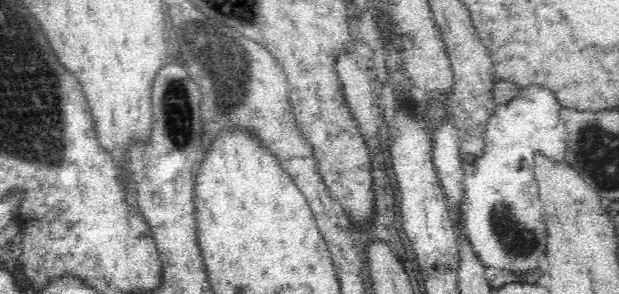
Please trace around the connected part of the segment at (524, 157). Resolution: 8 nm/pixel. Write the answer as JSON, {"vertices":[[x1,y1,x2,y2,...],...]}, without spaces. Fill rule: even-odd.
{"vertices":[[528,85,519,91,509,103,496,106,497,113,489,119,485,127,485,155,479,161,465,164,465,197,461,201,465,229,469,242,476,255,480,257,484,267,526,272,538,267,542,253,546,253,547,232,544,205,538,196,538,183,535,177,535,155,543,154,555,162,566,162,565,153,569,145,569,132,561,118,562,105,555,93,538,85]]}

